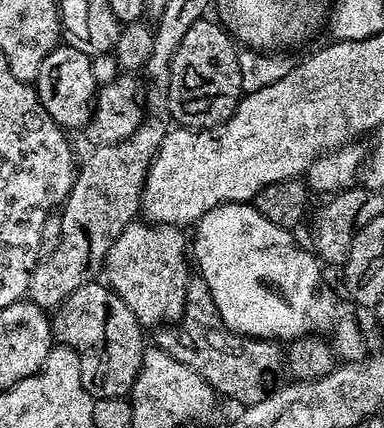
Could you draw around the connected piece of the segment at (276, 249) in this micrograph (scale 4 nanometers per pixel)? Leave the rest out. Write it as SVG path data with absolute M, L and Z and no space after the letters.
M249 202L220 204L218 208L212 208L197 221L195 231L197 237L194 240L192 237L191 252L195 257L196 267L197 264L201 267L201 276L209 287L209 296L221 315L220 323L228 331L274 342L288 342L298 340L300 336L333 332L331 344L342 361L360 361L366 358L365 340L361 337L352 314L341 305L340 298L331 289L325 288L321 281L322 265L318 257L312 251L304 252L293 241L292 231L275 226L275 222L267 222L267 218L263 218L263 214L259 214Z

